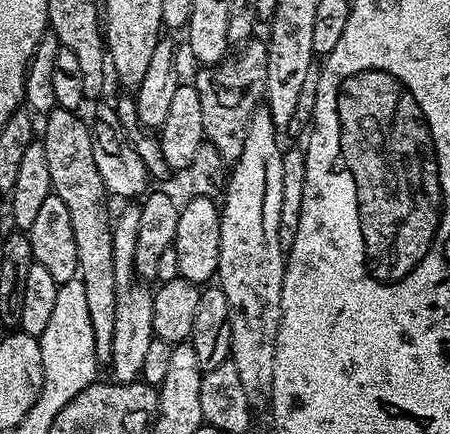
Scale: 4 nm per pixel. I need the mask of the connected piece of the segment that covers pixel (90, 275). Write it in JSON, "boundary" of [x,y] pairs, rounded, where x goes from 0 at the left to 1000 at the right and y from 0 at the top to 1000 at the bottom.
{"boundary":[[[122,247],[120,260],[102,276],[102,306],[89,313],[98,336],[98,355],[107,355],[107,392],[116,401],[116,442],[136,456],[142,475],[151,475],[151,493],[160,493],[160,548],[169,548],[169,585],[173,588],[173,636],[187,659],[187,687],[196,687],[196,733],[204,733],[204,779],[213,779],[213,816],[220,832],[242,832],[249,816],[249,760],[258,760],[258,622],[249,608],[253,530],[249,488],[236,482],[240,445],[222,396],[207,364],[207,318],[202,288],[189,286],[173,270],[171,256],[153,249]]]}

